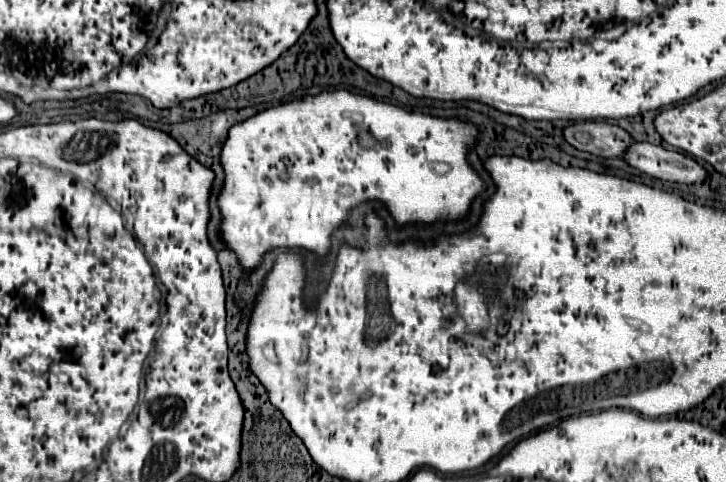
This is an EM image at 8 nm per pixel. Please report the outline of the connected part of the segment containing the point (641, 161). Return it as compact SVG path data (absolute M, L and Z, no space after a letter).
M633 140L627 154L623 154L621 158L629 166L645 172L647 176L667 180L667 182L695 184L707 178L703 166L697 164L693 158L675 150L665 150L663 146L655 146L649 142Z

